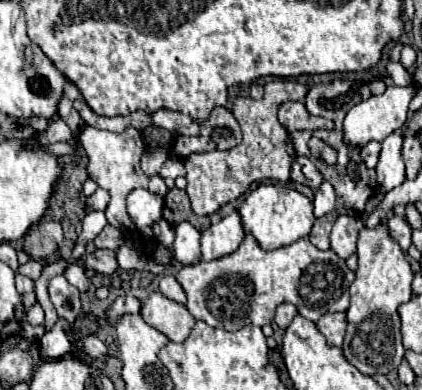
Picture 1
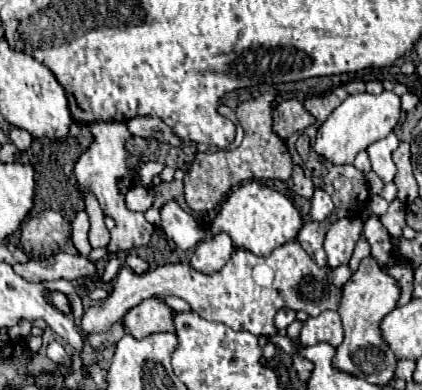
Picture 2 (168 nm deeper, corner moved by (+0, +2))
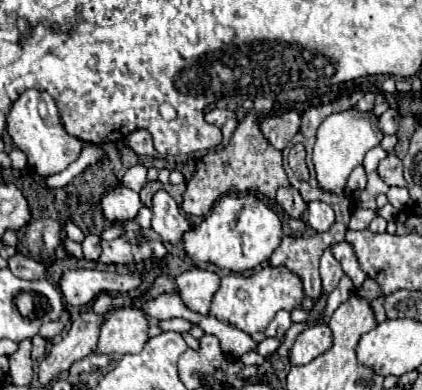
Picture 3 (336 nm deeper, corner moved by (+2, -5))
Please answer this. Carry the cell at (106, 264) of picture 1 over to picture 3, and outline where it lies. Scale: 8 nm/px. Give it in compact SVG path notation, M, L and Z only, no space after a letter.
M17 253L13 257L7 259L9 263L9 269L13 271L13 275L21 277L21 279L41 279L47 275L47 269L43 263L23 255L23 253Z

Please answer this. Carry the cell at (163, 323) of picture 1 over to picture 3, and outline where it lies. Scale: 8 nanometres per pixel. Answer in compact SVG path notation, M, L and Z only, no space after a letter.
M137 309L113 311L99 327L95 353L103 353L109 357L139 353L149 339L147 327L147 317Z

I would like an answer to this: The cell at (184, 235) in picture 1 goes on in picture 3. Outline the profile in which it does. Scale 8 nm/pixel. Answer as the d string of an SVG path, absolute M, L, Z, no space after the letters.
M157 191L153 195L153 229L169 243L179 243L181 235L189 231L185 215L179 211L179 205L167 191Z

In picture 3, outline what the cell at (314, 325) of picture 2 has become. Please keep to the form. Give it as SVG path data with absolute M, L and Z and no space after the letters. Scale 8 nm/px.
M317 325L299 333L289 355L291 365L305 365L313 361L317 355L321 355L321 351L329 349L329 343L333 343L333 337L327 325Z

